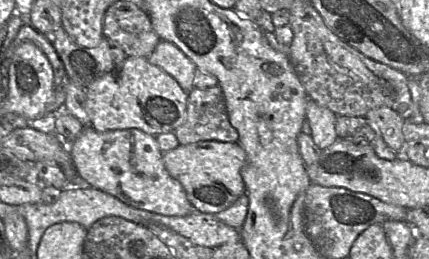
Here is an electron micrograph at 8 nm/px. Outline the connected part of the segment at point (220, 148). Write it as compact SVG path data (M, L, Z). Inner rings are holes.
M211 140L179 144L175 149L163 152L162 155L166 170L180 182L194 209L207 214L225 210L246 193L241 176L246 158L246 153L238 142Z

